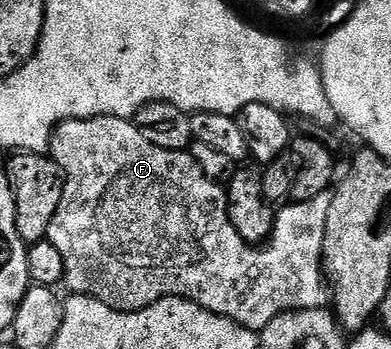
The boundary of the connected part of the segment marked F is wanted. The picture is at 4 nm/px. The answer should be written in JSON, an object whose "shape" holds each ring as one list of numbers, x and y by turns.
{"shape":[[99,115,93,119,68,119,60,123,52,132,52,146,50,157,61,169,63,179,62,201,58,210,54,213,54,221,50,221,47,242,62,253,64,262,64,283,67,290,74,295,91,295,93,299,102,301,107,307,115,311,141,311,159,299,178,298,190,300,199,307,212,311,215,315,226,316,236,323,250,328,251,331,260,332,276,316,286,311,304,310,306,308,325,308,330,301,330,291,324,286,323,257,326,233,326,220,330,211,332,194,329,190,315,195,310,199,292,201,277,210,274,225,269,238,260,246,246,243,238,231,234,229,228,213,227,190,216,182,210,181,198,163,194,161,191,152,180,150,161,149,153,145,142,136,142,133,134,131,133,124,127,119]]}

